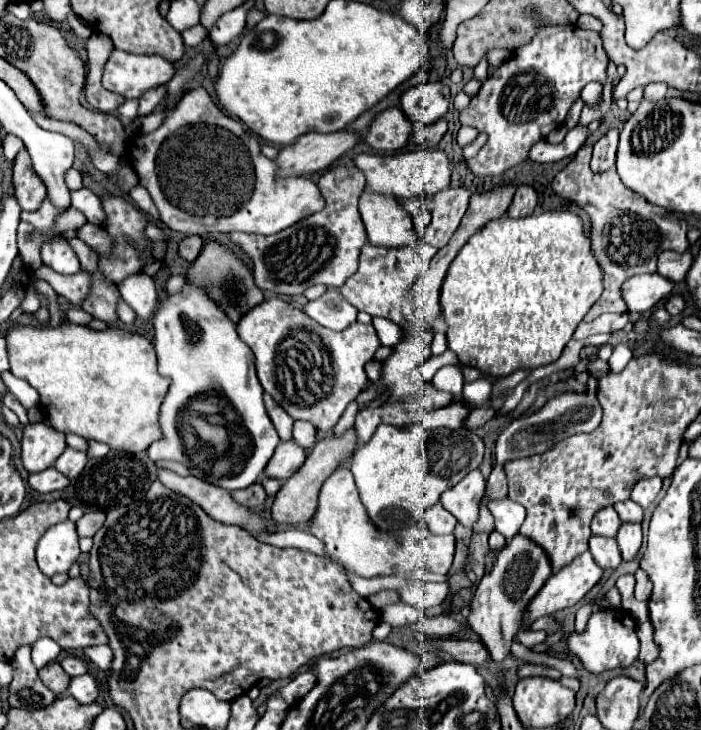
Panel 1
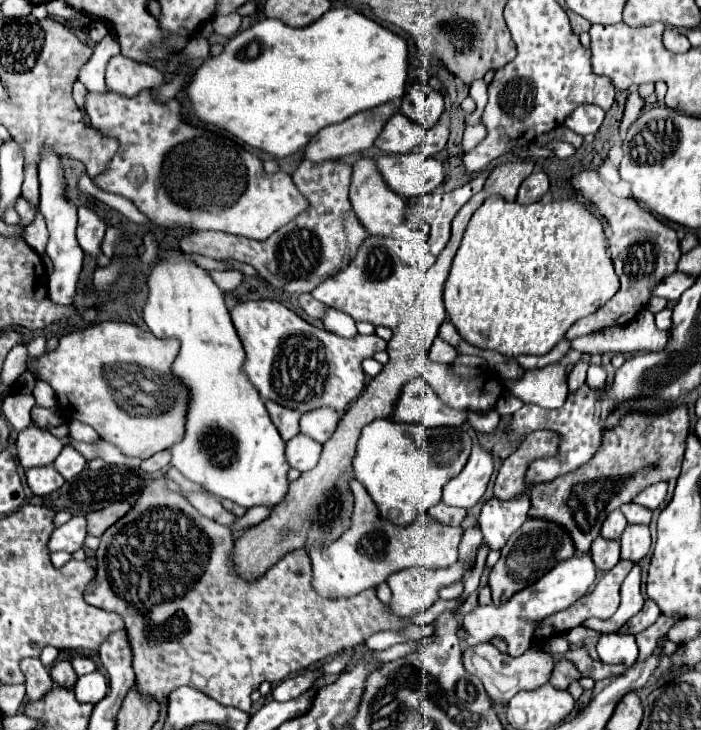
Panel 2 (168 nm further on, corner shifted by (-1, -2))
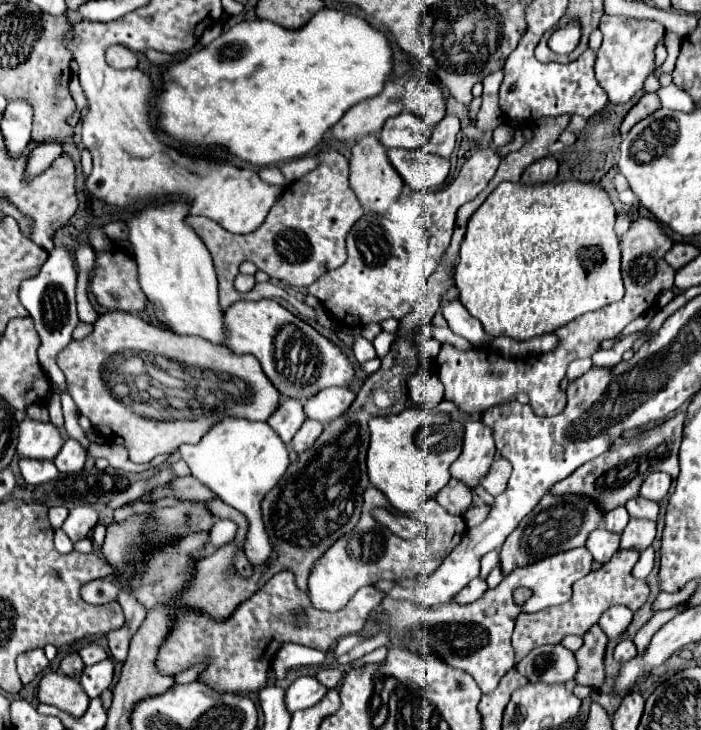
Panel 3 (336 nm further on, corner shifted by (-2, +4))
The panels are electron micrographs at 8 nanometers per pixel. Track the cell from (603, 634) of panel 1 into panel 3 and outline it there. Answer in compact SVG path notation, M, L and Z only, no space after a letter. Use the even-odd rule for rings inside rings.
M621 638L621 640L617 642L615 650L613 650L613 658L615 658L617 662L627 662L627 660L631 660L635 654L637 654L637 648L635 648L633 640L629 640L629 638Z

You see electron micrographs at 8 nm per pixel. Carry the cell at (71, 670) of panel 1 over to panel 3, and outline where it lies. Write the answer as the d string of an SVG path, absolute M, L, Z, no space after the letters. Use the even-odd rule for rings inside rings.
M95 644L85 646L79 654L81 654L81 658L83 658L83 664L85 664L85 666L97 664L97 662L101 662L101 660L105 660L105 658L107 658L105 650L101 650L101 648L99 648L99 646L95 646Z

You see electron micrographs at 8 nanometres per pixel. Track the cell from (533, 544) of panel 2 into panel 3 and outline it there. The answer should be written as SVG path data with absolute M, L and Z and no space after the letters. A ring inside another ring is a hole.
M545 494L541 498L541 504L537 504L537 508L533 508L529 518L521 520L521 524L509 534L509 538L505 540L505 544L501 548L501 570L505 576L513 570L513 566L521 568L521 566L527 566L529 562L533 564L541 558L585 546L587 536L599 526L603 514L595 508L593 502L589 502L583 496Z

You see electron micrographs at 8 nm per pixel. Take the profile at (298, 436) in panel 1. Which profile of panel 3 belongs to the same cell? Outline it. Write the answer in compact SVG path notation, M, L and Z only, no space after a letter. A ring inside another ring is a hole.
M325 388L323 392L319 392L317 396L309 398L303 408L307 418L313 418L321 424L329 424L331 420L339 418L341 412L345 412L351 402L353 402L355 394L349 388Z

